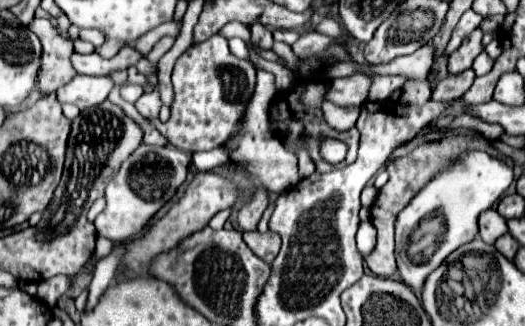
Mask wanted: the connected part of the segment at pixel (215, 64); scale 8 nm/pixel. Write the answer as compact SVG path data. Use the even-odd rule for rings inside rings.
M215 34L201 44L193 44L179 56L173 68L173 90L175 98L169 120L162 123L159 119L151 119L150 122L169 138L169 144L183 152L213 150L227 146L239 132L239 124L255 90L255 70L251 62L237 60L229 52L225 36Z

